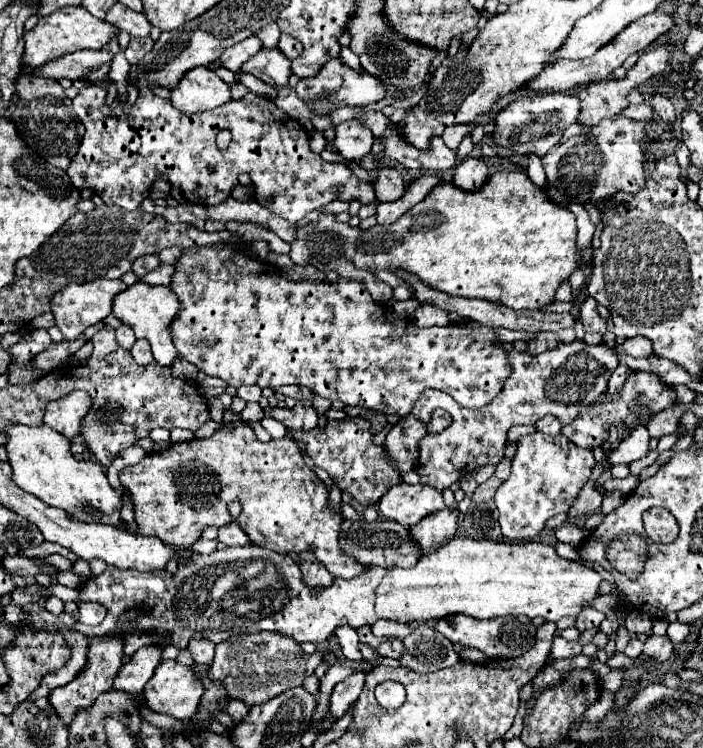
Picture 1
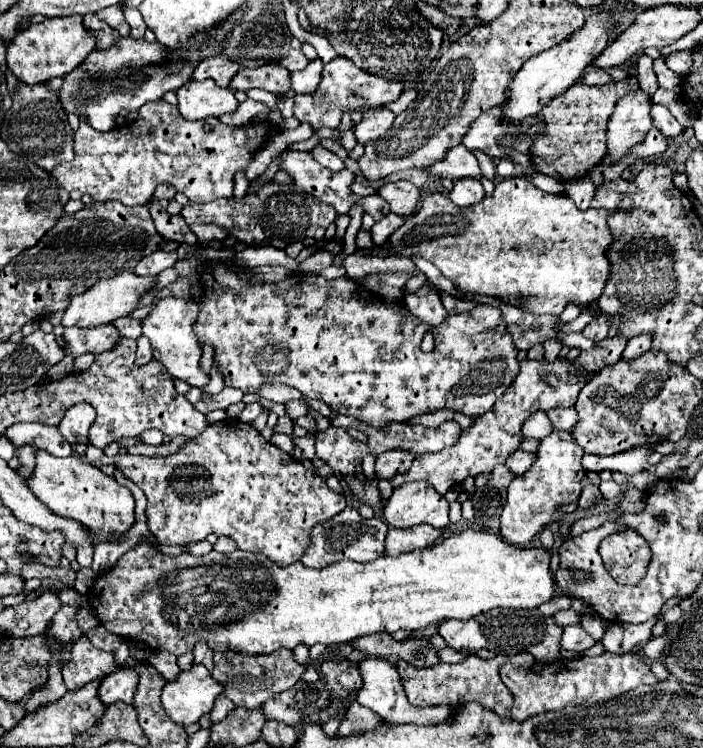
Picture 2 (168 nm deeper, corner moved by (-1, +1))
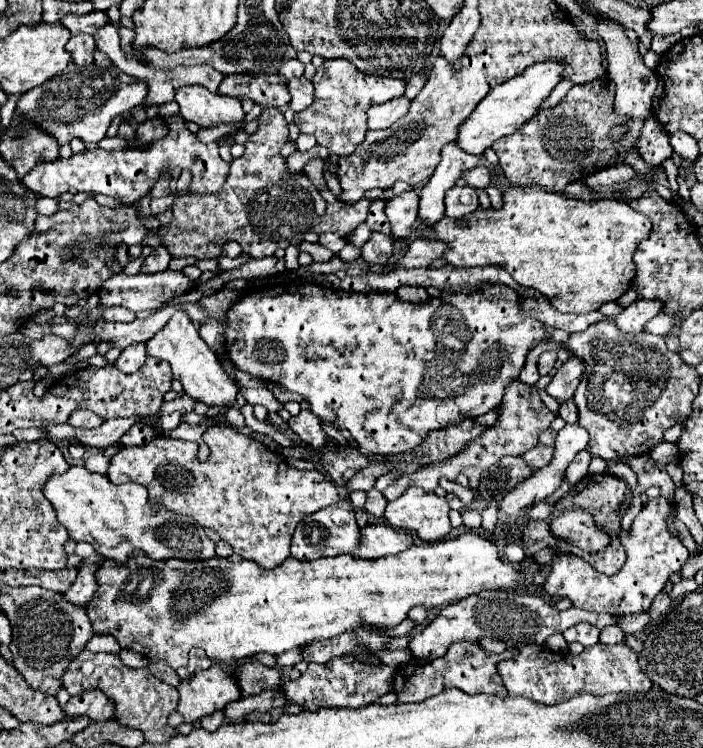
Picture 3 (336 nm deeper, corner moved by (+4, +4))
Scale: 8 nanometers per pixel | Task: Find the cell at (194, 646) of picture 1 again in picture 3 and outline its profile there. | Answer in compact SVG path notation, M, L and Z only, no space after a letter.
M191 649L189 651L189 665L187 665L187 669L189 669L191 675L197 669L209 669L211 665L213 665L213 661L205 655L205 651L201 651L201 649Z

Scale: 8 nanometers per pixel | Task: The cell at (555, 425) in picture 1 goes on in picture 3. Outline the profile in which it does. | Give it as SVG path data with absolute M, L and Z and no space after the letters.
M565 401L557 413L565 423L577 423L577 407L573 401Z

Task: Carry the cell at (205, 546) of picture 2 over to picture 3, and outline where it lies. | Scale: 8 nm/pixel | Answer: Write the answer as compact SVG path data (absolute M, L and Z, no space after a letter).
M71 465L61 475L45 481L43 495L57 511L57 519L75 541L87 541L107 559L125 563L135 549L143 549L153 559L209 559L215 555L215 543L205 535L203 527L185 515L173 515L165 507L153 507L145 487L137 483L113 485L105 475L89 473L83 465Z

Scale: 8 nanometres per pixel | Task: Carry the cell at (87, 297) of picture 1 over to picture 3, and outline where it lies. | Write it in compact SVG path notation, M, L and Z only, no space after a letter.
M161 271L161 273L137 273L137 275L127 275L127 273L117 273L111 275L103 287L97 291L99 305L101 307L127 307L131 311L143 311L143 309L157 309L161 303L169 301L173 295L181 295L193 287L193 281L189 281L181 271Z

